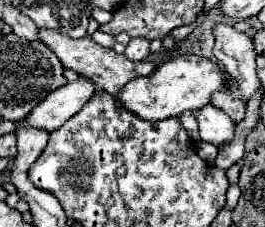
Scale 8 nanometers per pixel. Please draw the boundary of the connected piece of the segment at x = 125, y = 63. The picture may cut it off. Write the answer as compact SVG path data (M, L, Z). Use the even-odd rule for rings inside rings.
M39 30L39 38L55 52L55 56L61 60L61 64L65 68L71 68L77 74L91 78L93 82L99 84L97 86L99 90L107 90L109 94L119 94L123 90L123 86L127 86L127 82L135 80L137 76L149 76L151 70L157 68L157 64L153 64L149 60L133 62L125 54L117 54L113 48L103 48L103 46L95 44L91 40L91 36L75 40L75 38L69 38L67 34L61 34L57 30Z

